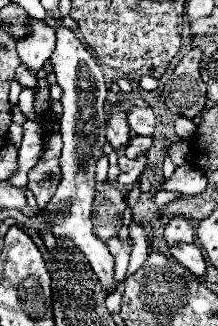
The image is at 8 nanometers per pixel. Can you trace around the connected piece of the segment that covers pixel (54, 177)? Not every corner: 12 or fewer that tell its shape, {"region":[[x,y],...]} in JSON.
{"region":[[46,144],[44,156],[28,172],[38,210],[60,184],[60,146]]}

